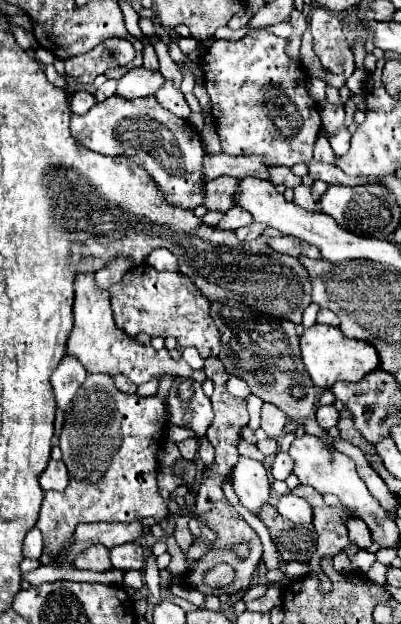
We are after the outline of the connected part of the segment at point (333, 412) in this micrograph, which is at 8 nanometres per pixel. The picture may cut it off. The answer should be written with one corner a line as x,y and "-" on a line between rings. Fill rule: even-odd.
319,405
317,421
323,429
329,429
329,427
337,425
337,419
339,419
339,411
333,405

